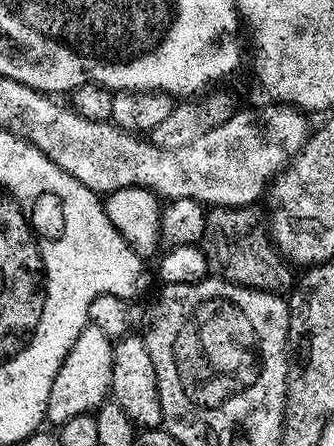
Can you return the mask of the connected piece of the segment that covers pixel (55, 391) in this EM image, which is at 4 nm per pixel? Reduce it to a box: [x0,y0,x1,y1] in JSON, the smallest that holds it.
[47,324,113,424]

